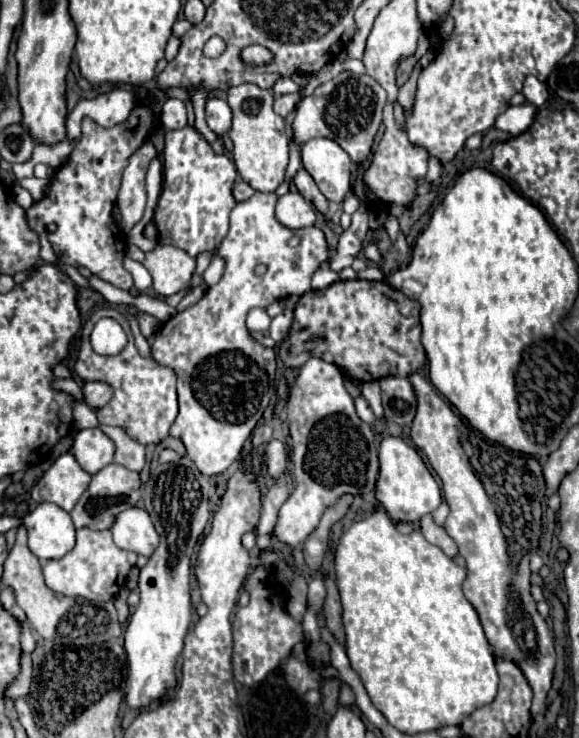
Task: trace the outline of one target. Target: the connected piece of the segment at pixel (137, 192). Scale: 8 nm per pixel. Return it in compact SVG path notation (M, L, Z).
M145 141L131 157L129 165L123 171L123 181L117 197L117 207L121 211L121 229L129 233L131 227L143 217L145 209L145 171L149 161L155 157L155 147L151 141Z

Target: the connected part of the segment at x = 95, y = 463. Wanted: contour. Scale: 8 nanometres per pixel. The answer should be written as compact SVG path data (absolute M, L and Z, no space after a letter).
M83 429L75 435L71 453L75 455L81 469L95 475L113 461L115 445L101 429Z

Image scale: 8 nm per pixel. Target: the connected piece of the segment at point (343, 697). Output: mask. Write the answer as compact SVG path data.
M341 681L341 695L339 695L339 703L345 707L353 707L355 705L355 693L353 689Z

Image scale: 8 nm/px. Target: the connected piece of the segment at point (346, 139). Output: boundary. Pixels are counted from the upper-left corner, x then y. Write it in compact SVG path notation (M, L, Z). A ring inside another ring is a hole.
M343 71L329 83L319 85L309 97L305 97L299 103L293 121L295 143L303 145L307 139L313 137L329 137L349 153L355 165L359 165L371 153L371 145L381 125L381 111L385 103L387 103L387 93L373 77L353 75L349 71ZM349 79L353 79L355 83L345 83Z

